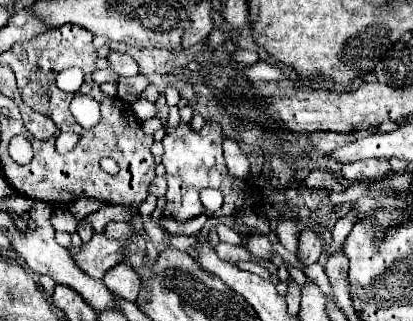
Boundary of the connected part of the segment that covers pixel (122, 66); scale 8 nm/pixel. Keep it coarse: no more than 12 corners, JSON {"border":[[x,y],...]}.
{"border":[[111,51],[107,59],[121,77],[139,73],[129,53]]}

